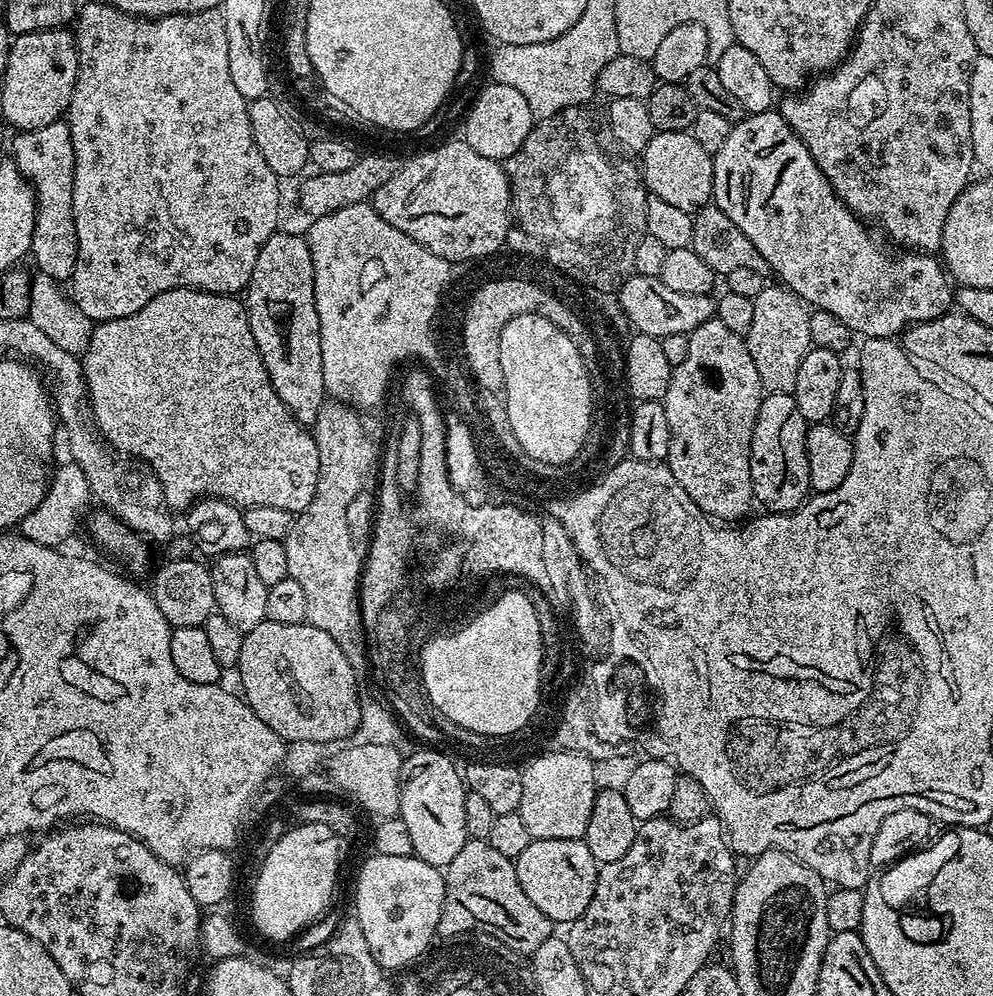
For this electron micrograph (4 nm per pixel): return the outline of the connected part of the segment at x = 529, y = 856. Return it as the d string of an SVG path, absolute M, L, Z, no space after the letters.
M531 839L514 863L518 882L522 882L522 890L526 890L526 898L530 898L530 902L534 902L534 906L538 906L538 910L542 910L553 925L567 926L586 914L586 906L590 906L590 898L594 898L598 865L583 840Z

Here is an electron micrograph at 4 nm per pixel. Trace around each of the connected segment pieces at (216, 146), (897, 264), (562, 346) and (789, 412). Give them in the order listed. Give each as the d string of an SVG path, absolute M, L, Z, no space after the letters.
M106 2L87 4L85 3L79 9L74 21L74 35L78 50L78 78L74 82L74 94L70 98L66 113L70 142L74 146L74 230L78 234L78 262L74 266L74 274L70 281L72 303L76 305L78 310L82 310L82 314L86 314L86 318L99 322L114 318L126 318L126 314L138 314L138 310L142 310L142 306L146 306L146 302L150 302L150 298L158 298L158 294L166 294L166 290L174 290L175 288L197 288L203 292L222 294L223 296L236 296L243 293L248 287L250 274L254 270L254 262L258 262L258 254L262 250L262 246L271 238L272 233L277 231L279 224L276 223L280 220L280 184L282 184L282 180L281 177L274 174L274 170L270 170L270 166L266 166L266 158L262 158L262 153L259 152L258 146L254 142L254 134L250 130L249 101L244 100L242 94L238 94L238 90L230 78L230 46L226 46L226 18L223 11L220 8L207 8L197 12L179 12L178 14L153 18L123 12Z
M779 110L753 112L735 121L730 138L713 155L712 165L715 207L721 208L726 218L758 246L758 254L766 258L773 273L780 275L779 283L783 287L798 294L813 309L842 318L853 334L861 332L861 337L877 340L896 338L915 324L930 322L953 307L954 284L944 264L927 252L887 252L868 233L869 225L836 196L826 174L818 170L818 162L814 162L802 138L794 134Z
M528 313L506 322L501 334L501 366L498 371L504 379L504 405L512 432L526 454L539 457L541 462L562 462L580 445L582 434L594 428L588 420L588 384L583 381L585 370L577 347L546 318Z
M769 392L758 406L754 438L750 442L750 478L755 503L768 512L794 512L812 492L806 458L806 434L810 425L802 418L791 392Z

